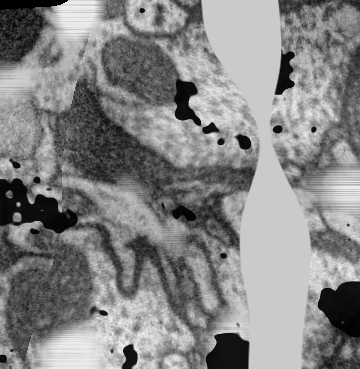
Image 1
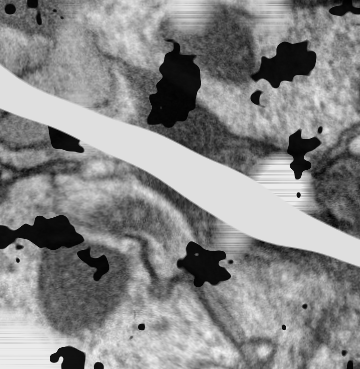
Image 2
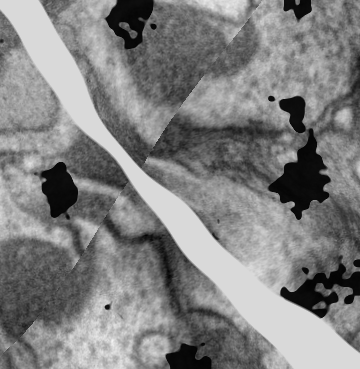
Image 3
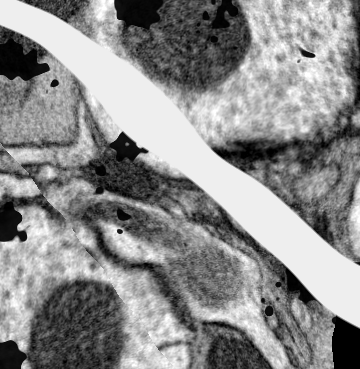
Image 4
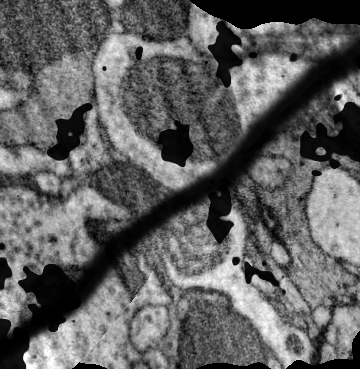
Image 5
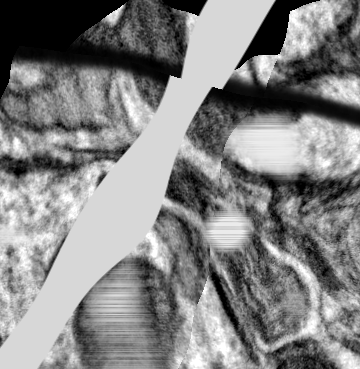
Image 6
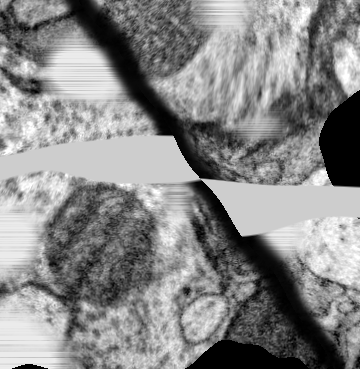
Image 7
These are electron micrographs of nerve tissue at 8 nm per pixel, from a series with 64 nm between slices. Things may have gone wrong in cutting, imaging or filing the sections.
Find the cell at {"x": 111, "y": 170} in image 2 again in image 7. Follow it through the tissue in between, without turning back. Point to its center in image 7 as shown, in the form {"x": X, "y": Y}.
{"x": 19, "y": 67}

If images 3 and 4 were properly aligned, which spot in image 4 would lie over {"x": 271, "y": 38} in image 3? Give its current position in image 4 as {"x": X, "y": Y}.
{"x": 261, "y": 34}

